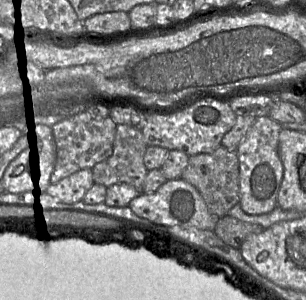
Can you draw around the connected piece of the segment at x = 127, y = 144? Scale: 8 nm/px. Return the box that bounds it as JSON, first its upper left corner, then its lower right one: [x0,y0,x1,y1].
[91,125,149,192]

